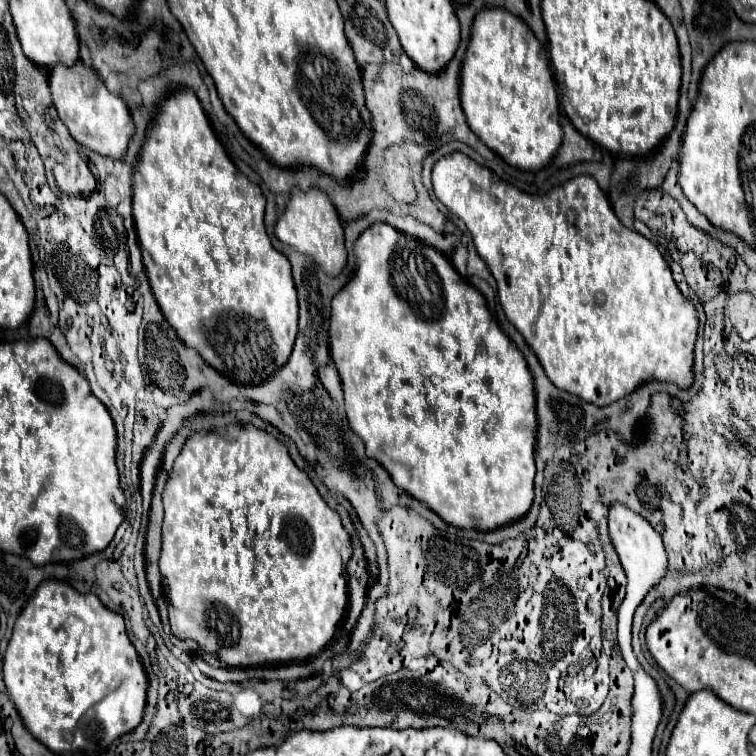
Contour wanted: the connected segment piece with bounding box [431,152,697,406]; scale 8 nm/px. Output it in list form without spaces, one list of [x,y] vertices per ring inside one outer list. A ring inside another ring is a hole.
[[[453,152],[443,156],[441,160],[435,162],[433,172],[431,172],[431,182],[433,182],[433,190],[435,196],[439,198],[439,202],[455,216],[459,216],[467,230],[473,236],[477,254],[485,260],[487,268],[491,270],[493,278],[497,280],[497,294],[503,306],[503,312],[507,316],[507,320],[517,326],[517,330],[523,334],[525,342],[531,346],[531,350],[537,354],[547,378],[561,390],[577,394],[579,398],[597,404],[597,406],[605,406],[605,404],[613,404],[625,396],[629,396],[637,386],[641,386],[643,382],[649,382],[651,378],[657,378],[661,382],[673,382],[679,388],[687,388],[693,382],[693,346],[695,346],[695,338],[697,338],[697,314],[695,308],[689,300],[683,298],[683,294],[679,292],[675,280],[673,280],[673,272],[669,268],[669,264],[665,262],[663,254],[657,250],[657,246],[647,240],[643,234],[639,234],[637,230],[629,230],[625,228],[617,218],[615,212],[611,210],[611,204],[607,200],[607,196],[603,194],[603,190],[599,188],[597,180],[591,176],[577,176],[573,180],[563,182],[561,186],[553,188],[547,194],[527,194],[517,190],[515,186],[503,182],[501,178],[495,178],[491,174],[489,168],[479,166],[475,160],[471,160],[469,156],[461,154],[461,152]]]

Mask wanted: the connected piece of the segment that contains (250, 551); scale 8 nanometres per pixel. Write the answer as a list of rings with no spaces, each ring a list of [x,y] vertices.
[[[237,422],[221,430],[209,428],[189,434],[167,478],[163,490],[163,506],[165,506],[165,518],[163,518],[163,550],[161,550],[159,570],[163,578],[163,592],[165,598],[169,600],[167,606],[169,606],[171,630],[179,640],[195,640],[205,652],[217,654],[223,664],[233,668],[263,666],[263,664],[289,662],[289,660],[309,660],[315,658],[325,648],[325,644],[333,638],[335,628],[347,608],[345,566],[351,558],[351,544],[339,520],[339,514],[325,504],[311,478],[295,466],[287,448],[277,438],[255,428],[253,424],[237,426]]]

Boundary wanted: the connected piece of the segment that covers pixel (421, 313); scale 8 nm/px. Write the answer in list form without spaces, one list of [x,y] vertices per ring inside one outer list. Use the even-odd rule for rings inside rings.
[[[385,222],[371,224],[355,242],[355,258],[357,270],[353,278],[335,294],[331,302],[331,320],[329,320],[329,354],[337,366],[341,386],[345,392],[345,412],[351,424],[351,430],[363,440],[365,452],[369,458],[377,460],[397,482],[401,490],[409,496],[425,502],[435,514],[439,514],[445,522],[459,528],[475,528],[475,530],[495,530],[499,526],[511,524],[517,518],[525,516],[533,502],[533,478],[535,478],[535,432],[537,432],[537,412],[533,406],[533,378],[529,378],[529,368],[525,366],[525,358],[509,336],[499,328],[493,320],[485,298],[461,280],[459,272],[447,262],[447,258],[435,250],[433,246],[421,242],[415,236],[407,236]],[[409,262],[423,262],[423,280],[417,268],[409,268]],[[393,404],[401,406],[403,414],[393,412]]]

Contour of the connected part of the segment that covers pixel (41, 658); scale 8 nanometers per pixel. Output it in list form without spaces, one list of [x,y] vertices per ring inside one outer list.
[[[45,580],[45,582],[41,582],[41,586],[35,590],[33,598],[23,606],[23,610],[21,610],[17,622],[15,622],[9,646],[7,646],[5,656],[3,656],[3,680],[5,680],[5,686],[7,686],[7,694],[13,700],[17,712],[21,714],[21,720],[25,722],[27,730],[39,742],[43,742],[49,750],[53,750],[57,754],[73,752],[73,750],[89,750],[89,752],[107,750],[107,746],[115,738],[131,732],[141,722],[145,702],[147,702],[147,674],[145,674],[145,668],[143,668],[143,664],[141,664],[141,660],[137,656],[137,650],[133,648],[133,644],[127,638],[123,618],[119,614],[111,612],[109,608],[105,608],[95,594],[81,594],[71,584],[67,584],[63,580]]]

